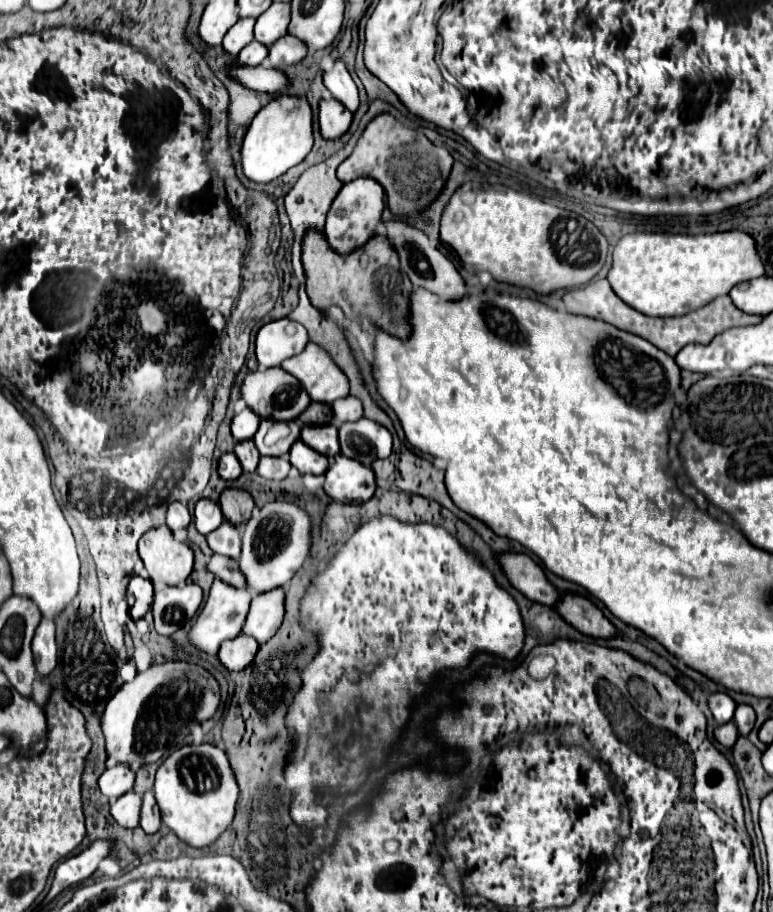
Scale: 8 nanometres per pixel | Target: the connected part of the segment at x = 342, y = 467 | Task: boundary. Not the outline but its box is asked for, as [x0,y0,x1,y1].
[325,454,375,502]

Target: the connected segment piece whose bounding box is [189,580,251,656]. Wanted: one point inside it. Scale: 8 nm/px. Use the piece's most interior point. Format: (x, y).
(223, 616)

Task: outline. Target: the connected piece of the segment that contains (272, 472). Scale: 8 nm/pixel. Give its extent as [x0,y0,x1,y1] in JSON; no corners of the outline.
[257,456,291,480]

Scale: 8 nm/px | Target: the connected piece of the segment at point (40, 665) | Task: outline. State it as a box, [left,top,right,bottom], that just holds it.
[33,620,57,676]

